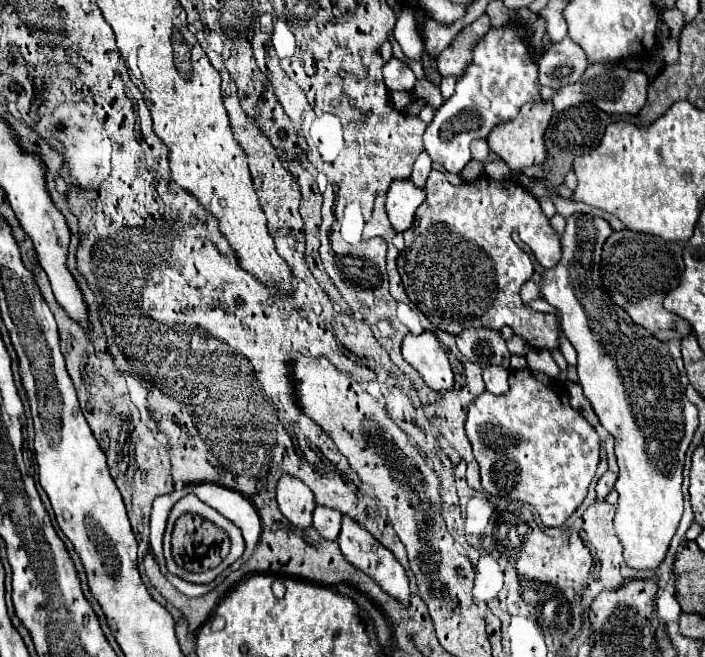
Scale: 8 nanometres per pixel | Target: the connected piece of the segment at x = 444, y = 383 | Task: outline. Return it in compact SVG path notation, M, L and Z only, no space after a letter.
M433 332L423 334L407 334L403 338L403 360L411 364L427 386L435 392L453 388L453 372L447 360L447 352Z

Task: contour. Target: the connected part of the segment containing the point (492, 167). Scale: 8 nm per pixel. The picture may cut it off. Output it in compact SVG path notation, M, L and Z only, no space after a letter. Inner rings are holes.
M497 158L493 162L485 162L485 174L491 176L491 178L495 178L495 180L503 180L503 178L509 178L511 170L509 170L509 166L505 162L501 162Z

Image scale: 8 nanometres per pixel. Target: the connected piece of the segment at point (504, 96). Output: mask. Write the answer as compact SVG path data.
M523 26L491 28L473 50L473 64L457 80L455 94L441 104L431 124L423 134L423 148L433 162L439 162L447 172L459 174L471 160L469 144L487 134L501 122L513 120L525 102L541 100L537 90L537 62L525 42Z

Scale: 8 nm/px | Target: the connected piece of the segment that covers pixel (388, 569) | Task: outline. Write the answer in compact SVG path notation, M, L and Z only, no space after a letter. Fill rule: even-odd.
M343 516L343 526L341 526L341 534L339 534L337 542L341 546L341 554L345 556L345 560L349 564L353 564L357 570L365 572L369 578L373 578L391 598L401 602L401 606L409 606L411 592L409 592L407 574L405 574L403 566L397 562L397 558L381 542L373 540L373 536L367 530L363 530L357 522L353 522L349 516Z

